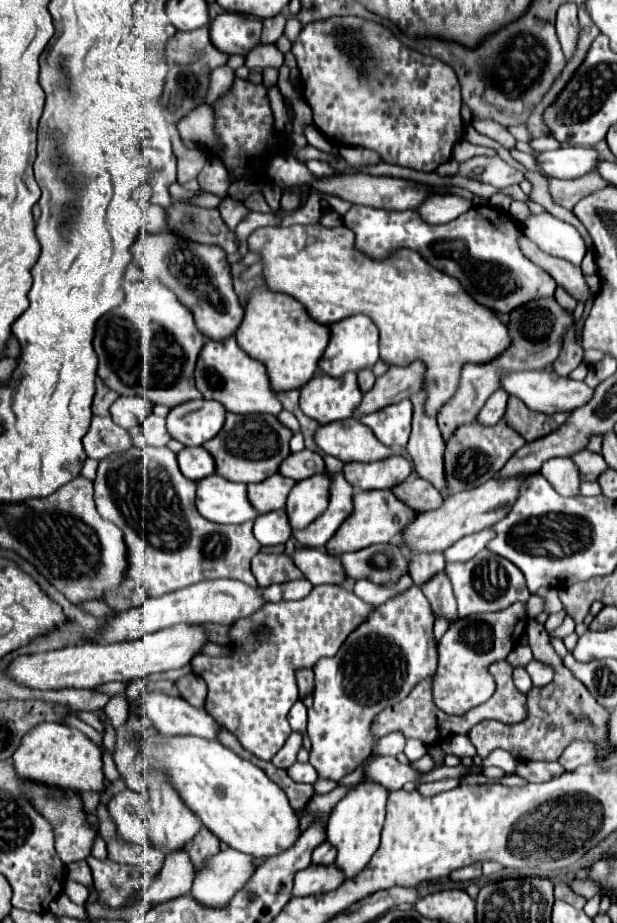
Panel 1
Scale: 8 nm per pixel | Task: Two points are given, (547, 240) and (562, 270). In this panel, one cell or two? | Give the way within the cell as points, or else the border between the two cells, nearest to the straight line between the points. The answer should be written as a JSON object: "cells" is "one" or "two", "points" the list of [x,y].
{"cells":"two","points":[[522,234],[525,234],[533,243],[536,243],[537,247],[545,253],[569,261],[573,265],[581,266]]}

